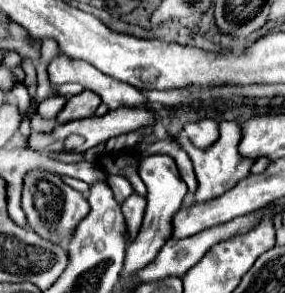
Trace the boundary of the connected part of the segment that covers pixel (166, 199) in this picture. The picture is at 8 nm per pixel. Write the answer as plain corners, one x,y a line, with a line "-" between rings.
155,154
155,156
147,156
145,160
141,160
139,176
147,186
147,208
145,208
141,230
139,230
135,242
127,246
125,266
123,266
123,272
121,272
123,276
133,276
137,270
147,266
157,256
159,248
171,236
171,218
181,208
181,202
187,194
187,186
179,176
179,170
177,170
173,158
169,158
165,154

